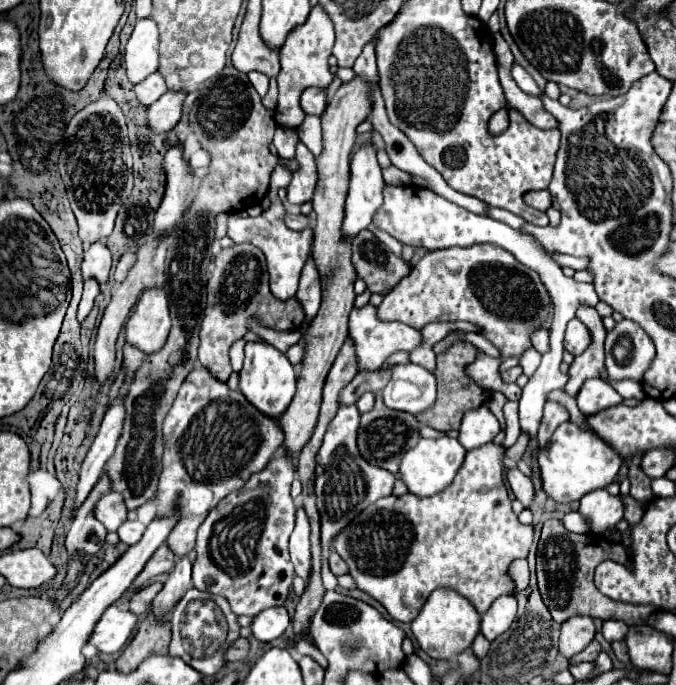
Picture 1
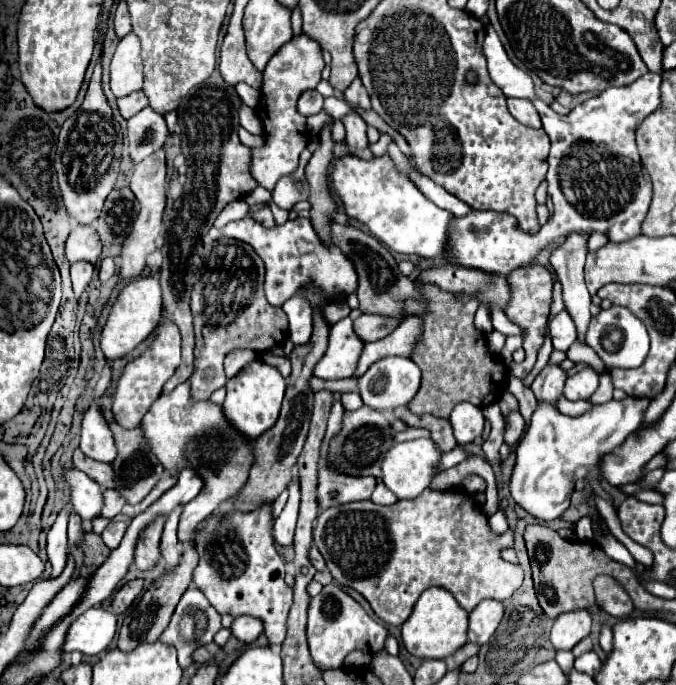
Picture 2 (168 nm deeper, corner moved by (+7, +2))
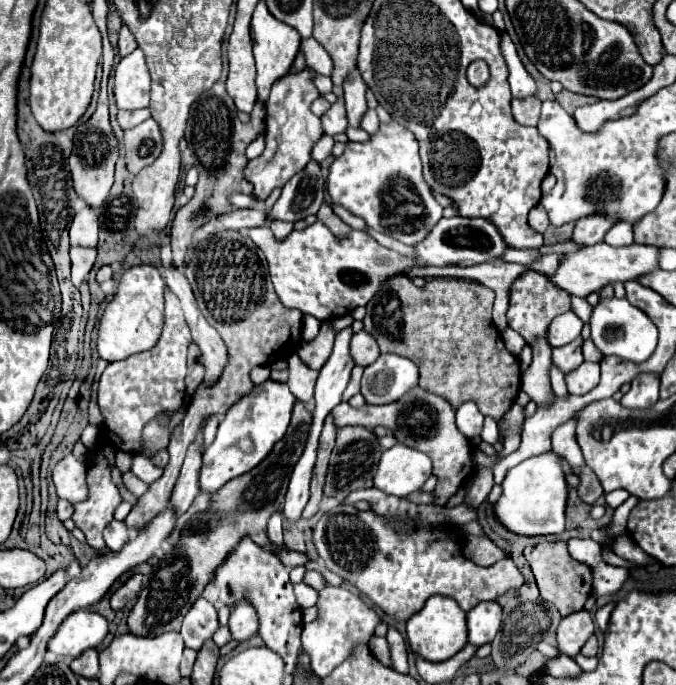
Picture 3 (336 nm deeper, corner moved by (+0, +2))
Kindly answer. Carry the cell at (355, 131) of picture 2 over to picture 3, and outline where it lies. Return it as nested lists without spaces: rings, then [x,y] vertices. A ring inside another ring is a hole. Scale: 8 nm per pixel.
[[[355,68],[343,82],[343,90],[345,90],[345,108],[347,108],[347,118],[349,118],[349,126],[359,126],[361,116],[367,110],[367,102],[365,102],[365,92],[367,92],[367,84],[363,82],[359,70]]]

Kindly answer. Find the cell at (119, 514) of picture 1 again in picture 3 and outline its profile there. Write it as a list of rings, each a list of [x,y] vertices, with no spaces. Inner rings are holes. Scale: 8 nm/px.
[[[67,454],[67,456],[63,456],[63,460],[57,462],[51,478],[53,478],[59,498],[69,500],[71,504],[85,500],[85,496],[87,496],[85,464],[79,462],[73,454]]]

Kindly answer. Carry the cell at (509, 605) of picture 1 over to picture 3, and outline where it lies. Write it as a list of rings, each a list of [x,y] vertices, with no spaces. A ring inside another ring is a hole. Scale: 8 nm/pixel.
[[[481,602],[467,612],[467,638],[473,646],[483,646],[495,638],[501,628],[501,606],[497,602]]]

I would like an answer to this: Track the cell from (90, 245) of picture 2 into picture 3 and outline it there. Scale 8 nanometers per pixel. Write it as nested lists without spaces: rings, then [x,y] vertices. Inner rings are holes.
[[[85,206],[75,214],[69,228],[71,228],[69,236],[73,246],[97,246],[97,232],[99,232],[97,210]]]

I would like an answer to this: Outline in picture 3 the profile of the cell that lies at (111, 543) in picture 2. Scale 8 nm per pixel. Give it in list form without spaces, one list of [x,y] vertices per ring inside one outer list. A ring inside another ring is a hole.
[[[111,520],[111,524],[107,524],[105,530],[103,530],[103,538],[105,538],[107,548],[113,550],[113,552],[117,552],[129,540],[129,530],[127,530],[125,522]]]

